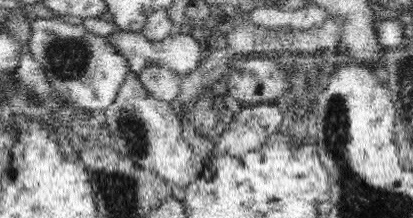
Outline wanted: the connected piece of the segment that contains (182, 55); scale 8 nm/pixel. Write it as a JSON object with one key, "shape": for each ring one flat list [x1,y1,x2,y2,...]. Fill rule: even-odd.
{"shape":[[113,30,111,34,103,36,107,39,107,43,111,43,115,47,115,51,119,55,127,59,128,70,131,72,139,72,147,65,160,64,165,68,172,68,177,71,177,74,185,76,192,70,197,68,200,60,203,58,203,52,199,47,199,42,192,33,174,33,163,38,163,40,149,40,142,31,135,32,134,30]]}

